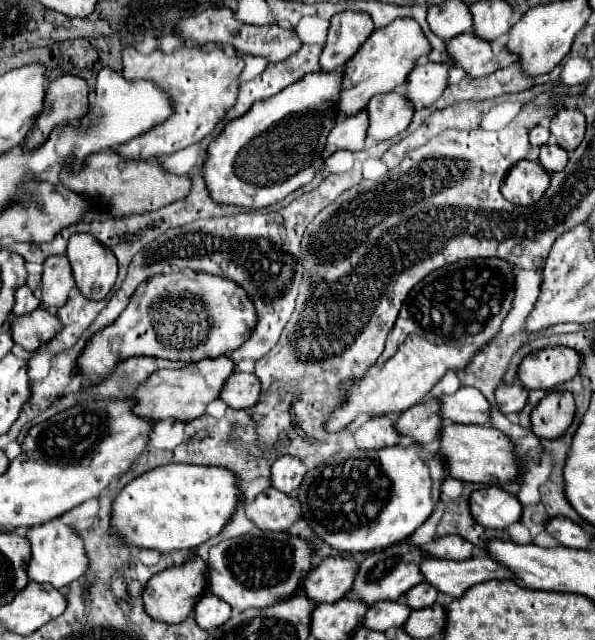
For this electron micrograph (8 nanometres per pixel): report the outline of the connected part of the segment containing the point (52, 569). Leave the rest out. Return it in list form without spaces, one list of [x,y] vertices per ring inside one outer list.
[[[51,520],[45,524],[47,526],[37,526],[27,532],[27,538],[31,542],[31,562],[29,562],[27,572],[29,572],[29,580],[39,582],[39,584],[49,582],[57,590],[61,590],[69,586],[71,582],[75,582],[87,570],[89,558],[85,552],[83,538],[79,536],[79,532],[73,526],[67,526],[59,520]]]

